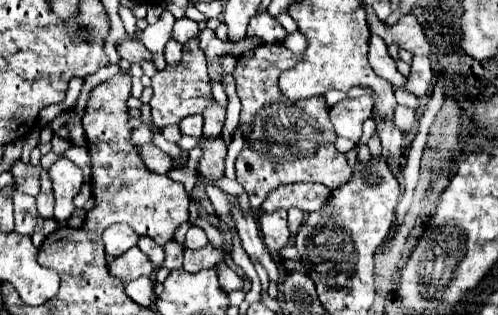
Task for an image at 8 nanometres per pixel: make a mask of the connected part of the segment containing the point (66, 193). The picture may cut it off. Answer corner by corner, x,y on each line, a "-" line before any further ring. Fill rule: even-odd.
60,156
48,170
52,184
54,184
54,196
56,196
56,204
54,204
54,218
58,222
68,220
76,206
74,206
74,196
80,192
84,180
82,180
82,170
68,158

